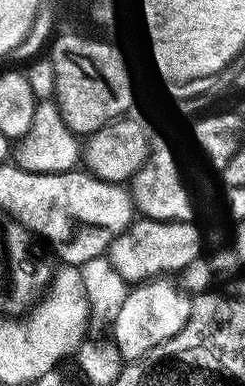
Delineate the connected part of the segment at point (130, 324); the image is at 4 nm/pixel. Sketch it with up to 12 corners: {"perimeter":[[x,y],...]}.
{"perimeter":[[161,275],[133,284],[110,326],[125,362],[178,335],[187,288]]}

